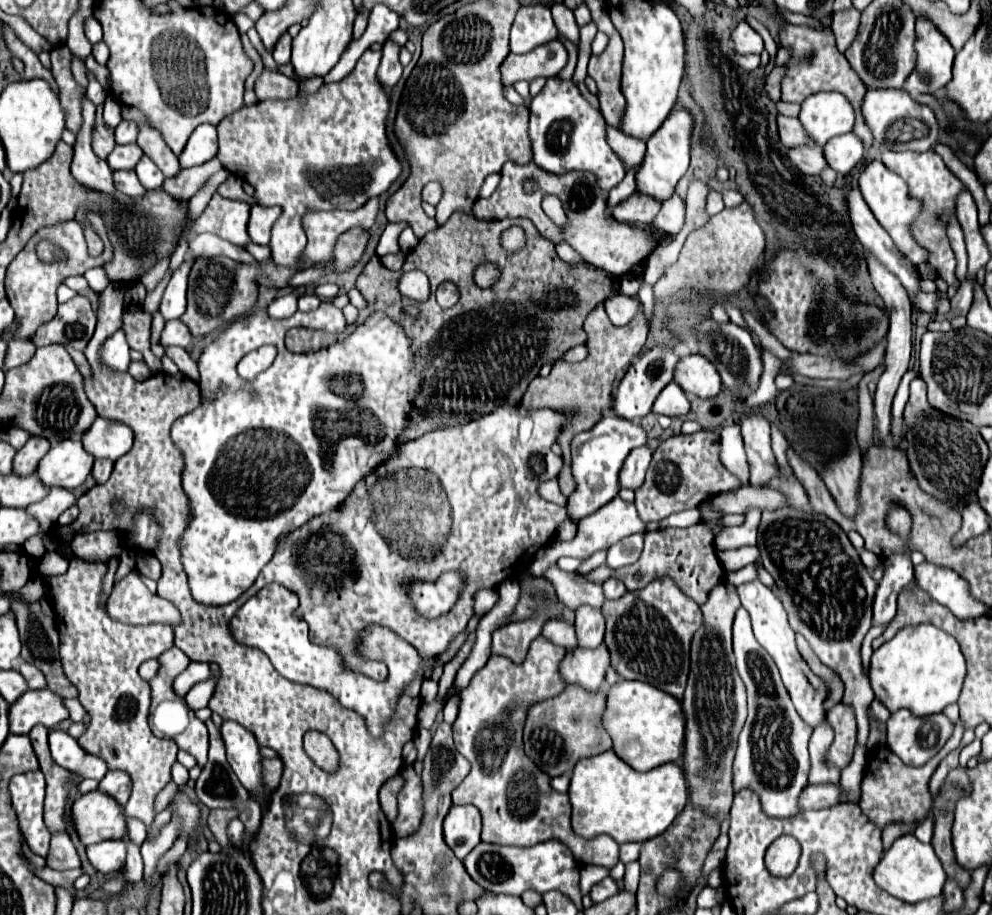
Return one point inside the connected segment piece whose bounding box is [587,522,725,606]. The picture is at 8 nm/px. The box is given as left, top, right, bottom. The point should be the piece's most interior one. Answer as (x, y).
(686, 555)

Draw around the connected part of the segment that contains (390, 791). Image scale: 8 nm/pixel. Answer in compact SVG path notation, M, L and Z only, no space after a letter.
M393 776L389 782L385 782L385 786L381 788L379 792L379 802L381 802L381 808L385 812L385 816L389 818L389 822L393 822L399 814L399 808L397 808L397 794L401 792L405 780L401 776Z

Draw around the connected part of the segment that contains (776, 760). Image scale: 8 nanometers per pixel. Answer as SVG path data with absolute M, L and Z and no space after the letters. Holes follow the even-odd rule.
M739 608L735 614L733 652L737 660L737 672L747 688L749 704L749 716L739 734L739 746L733 764L735 792L739 792L741 788L751 788L761 796L763 810L769 816L793 816L799 812L799 794L803 786L809 784L811 760L807 752L807 742L811 738L813 728L799 718L777 668L769 668L767 664L763 664L761 652L765 650L753 636L751 620L745 608ZM759 708L761 720L757 720Z

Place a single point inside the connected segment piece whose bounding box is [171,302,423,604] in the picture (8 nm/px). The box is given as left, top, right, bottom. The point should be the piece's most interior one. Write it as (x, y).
(262, 457)

